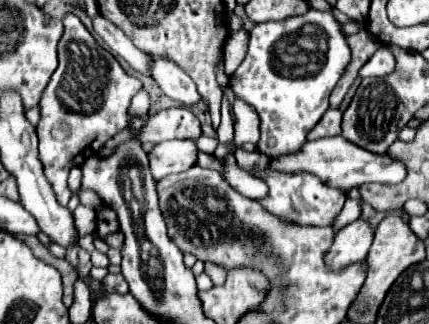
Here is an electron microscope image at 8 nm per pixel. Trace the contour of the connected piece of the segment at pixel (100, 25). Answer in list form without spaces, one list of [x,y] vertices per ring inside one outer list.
[[[94,16],[92,18],[92,26],[94,32],[102,38],[108,49],[119,56],[122,56],[136,72],[150,76],[148,70],[148,58],[144,56],[142,50],[138,50],[132,40],[128,36],[124,36],[124,32],[120,32],[120,28],[116,27],[112,22],[106,20],[104,16]]]

